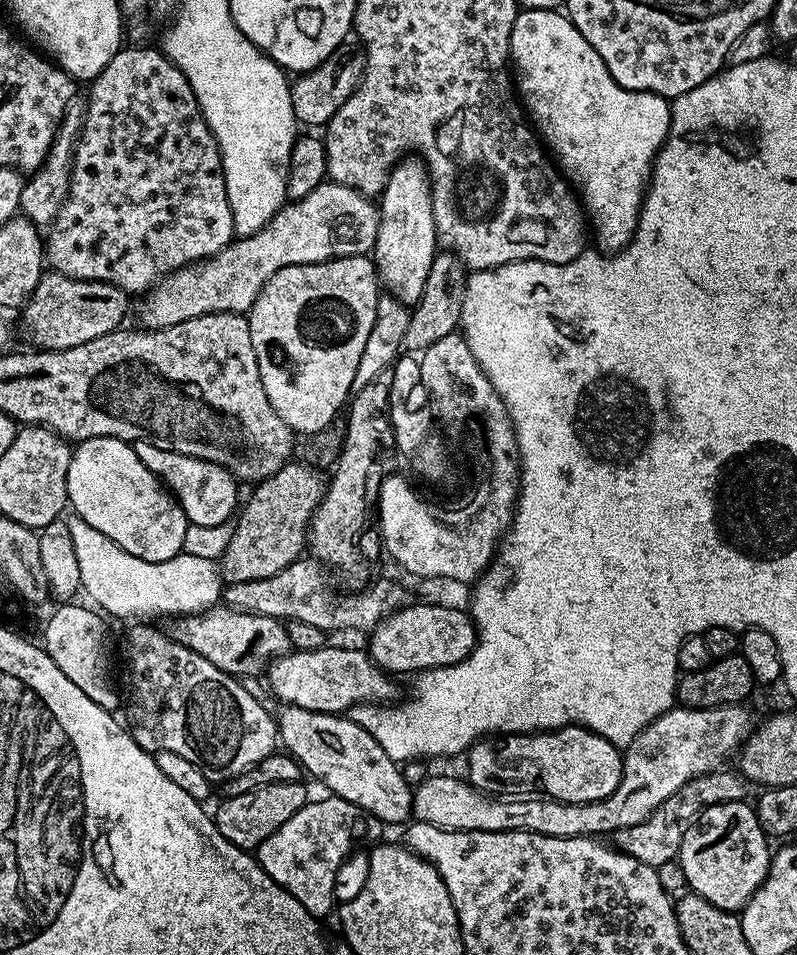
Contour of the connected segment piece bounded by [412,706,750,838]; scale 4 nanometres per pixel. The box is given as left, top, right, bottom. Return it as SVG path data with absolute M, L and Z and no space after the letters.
M674 706L658 719L651 720L628 745L623 753L624 769L622 778L605 800L595 800L589 804L567 804L564 800L553 800L543 794L528 794L523 798L505 798L500 794L483 792L468 783L467 779L455 780L452 776L428 776L412 793L412 816L419 823L433 824L448 832L537 832L554 838L571 836L599 837L600 832L615 834L620 828L641 824L651 812L658 810L670 794L674 794L695 776L702 776L721 767L728 755L735 753L743 745L749 731L747 707L727 708L686 708Z

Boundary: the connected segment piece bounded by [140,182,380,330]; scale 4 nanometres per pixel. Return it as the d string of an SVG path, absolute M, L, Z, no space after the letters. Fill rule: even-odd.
M323 182L301 200L285 203L262 230L252 233L251 236L233 239L232 243L218 254L169 273L143 297L145 300L140 308L140 320L144 324L141 325L148 330L169 328L178 326L178 322L215 312L247 313L258 298L262 286L266 286L266 282L286 266L321 264L347 256L368 256L376 247L379 225L380 209L369 197L350 186Z

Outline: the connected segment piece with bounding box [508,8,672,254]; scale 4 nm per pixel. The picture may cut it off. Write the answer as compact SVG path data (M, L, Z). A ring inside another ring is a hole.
M555 8L517 11L508 55L519 99L539 139L574 189L586 213L594 244L596 240L595 247L605 254L623 252L636 233L644 193L652 178L652 165L664 145L664 139L668 137L672 117L669 101L653 92L635 92L614 82L610 70L606 70L606 62L598 58L598 50L594 50L594 46L582 38L580 31L563 11Z

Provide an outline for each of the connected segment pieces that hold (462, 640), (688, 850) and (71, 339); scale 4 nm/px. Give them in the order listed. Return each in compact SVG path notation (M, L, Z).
M444 604L400 606L372 629L367 637L366 651L384 672L419 674L426 668L454 666L470 655L476 645L476 624L467 611L447 608Z
M731 800L705 808L695 821L689 824L686 834L680 843L678 865L684 871L684 880L689 884L691 891L697 896L706 898L723 912L739 913L749 898L756 893L758 886L766 878L768 864L772 860L769 837L762 830L756 817L755 807L744 800Z
M48 270L23 305L24 332L33 349L46 352L70 350L70 346L82 346L82 342L117 331L128 312L128 300L130 293L110 282L75 280L61 272Z

